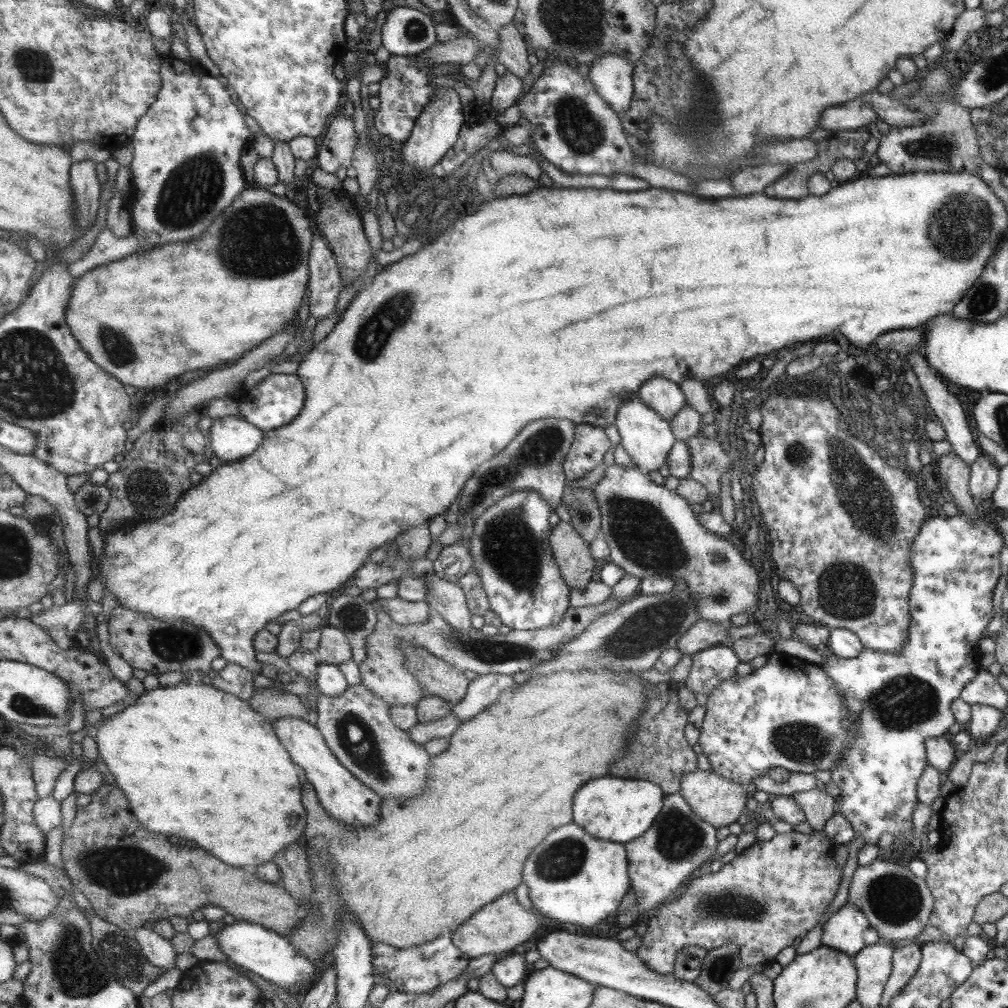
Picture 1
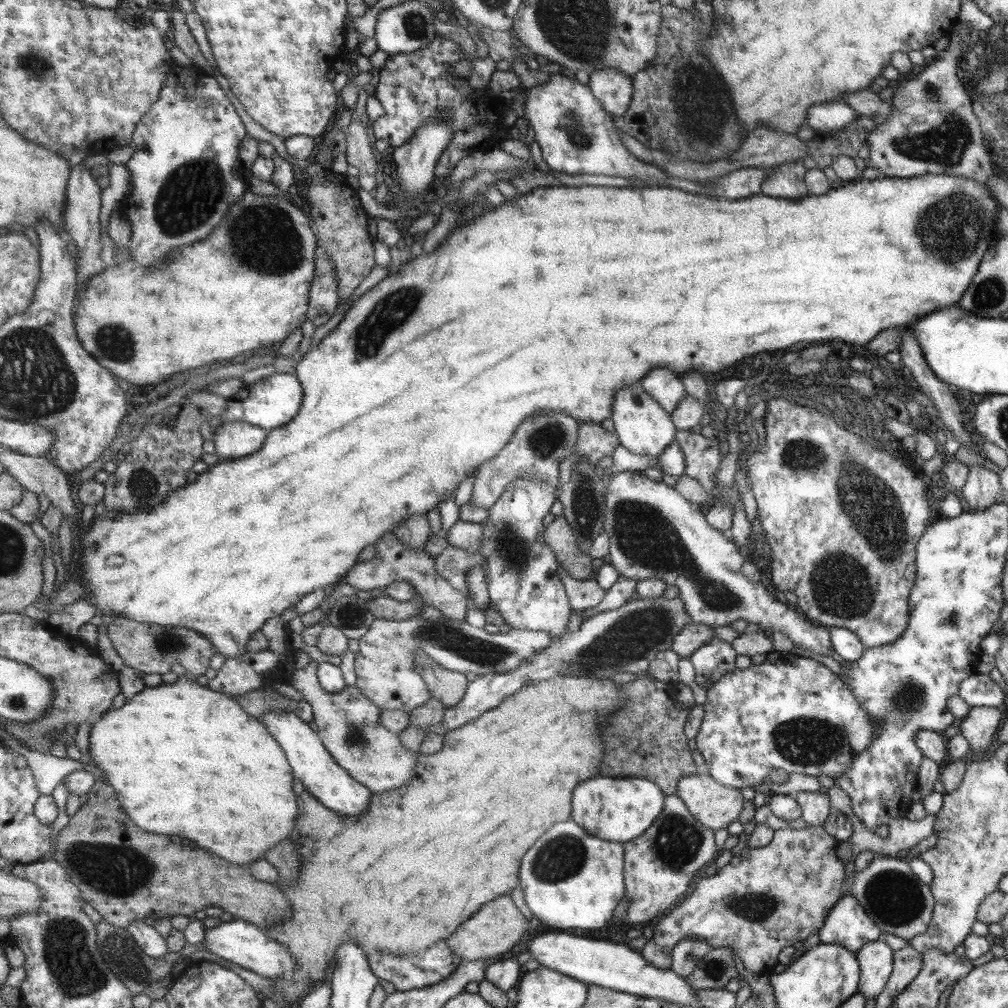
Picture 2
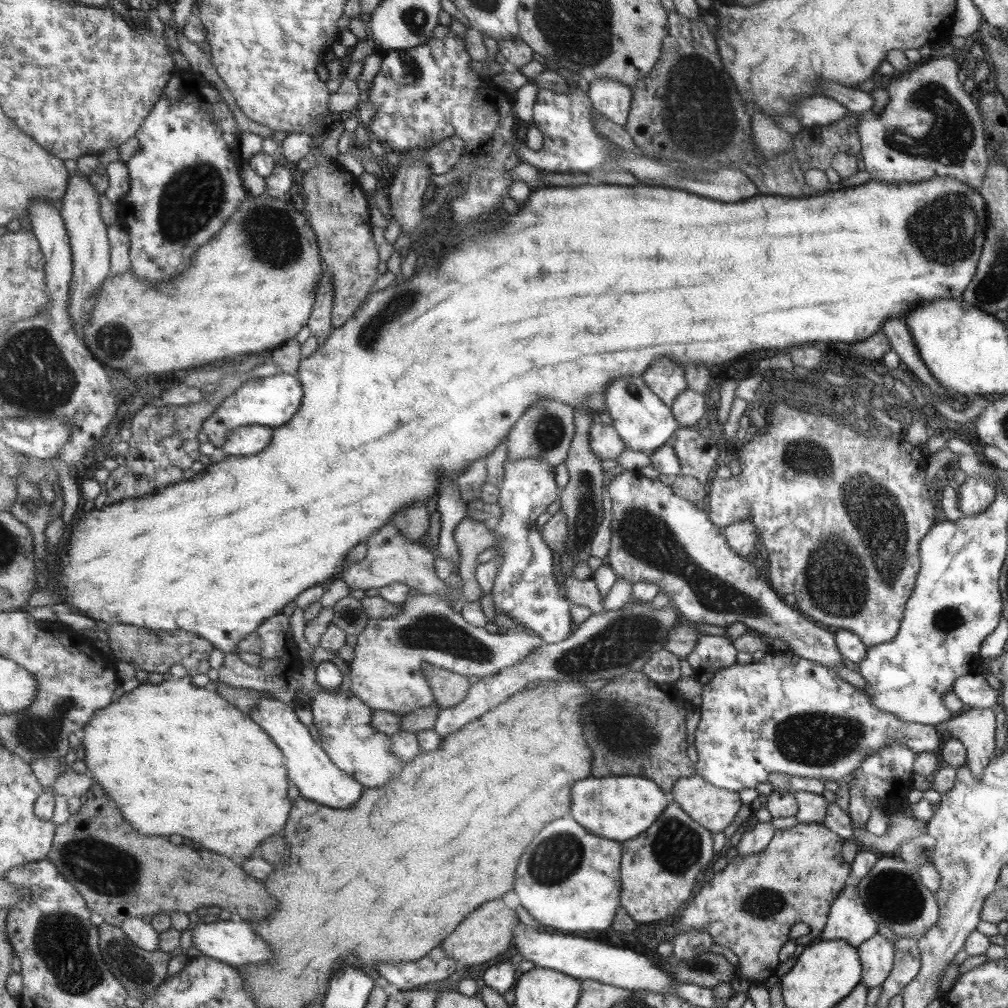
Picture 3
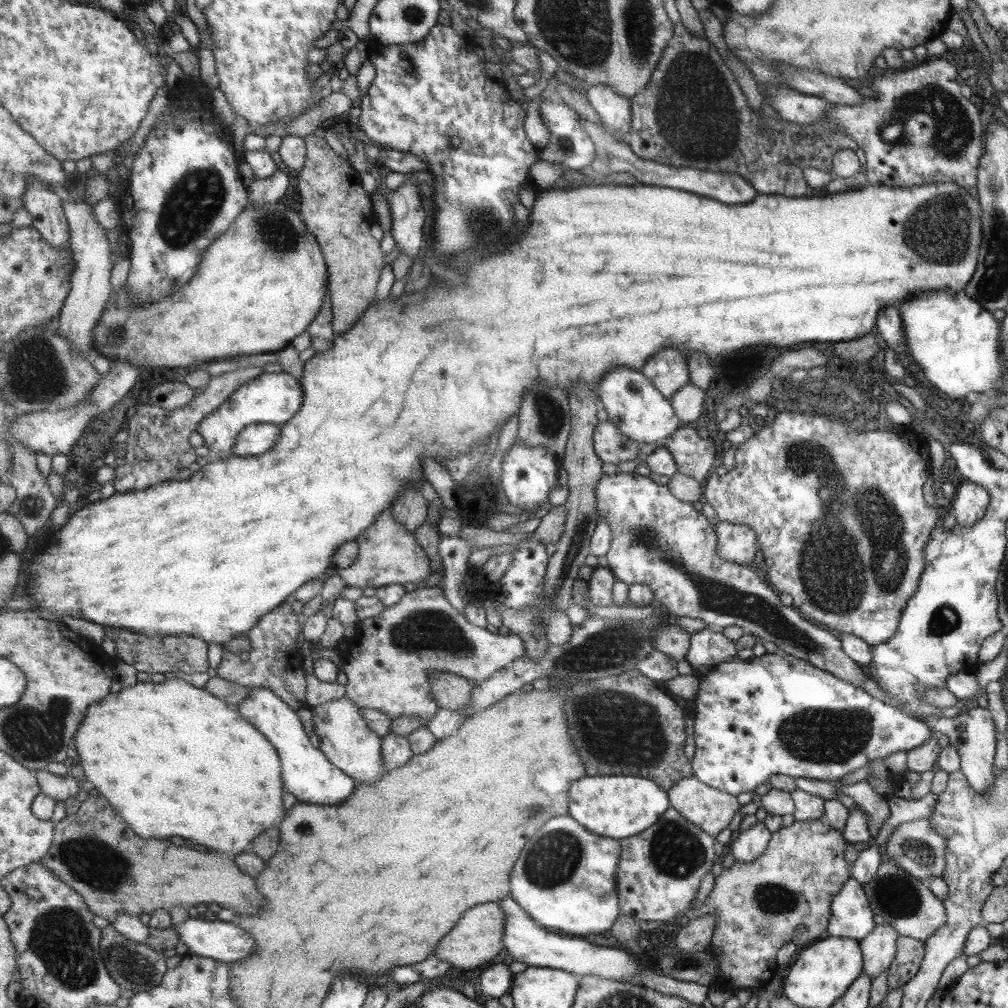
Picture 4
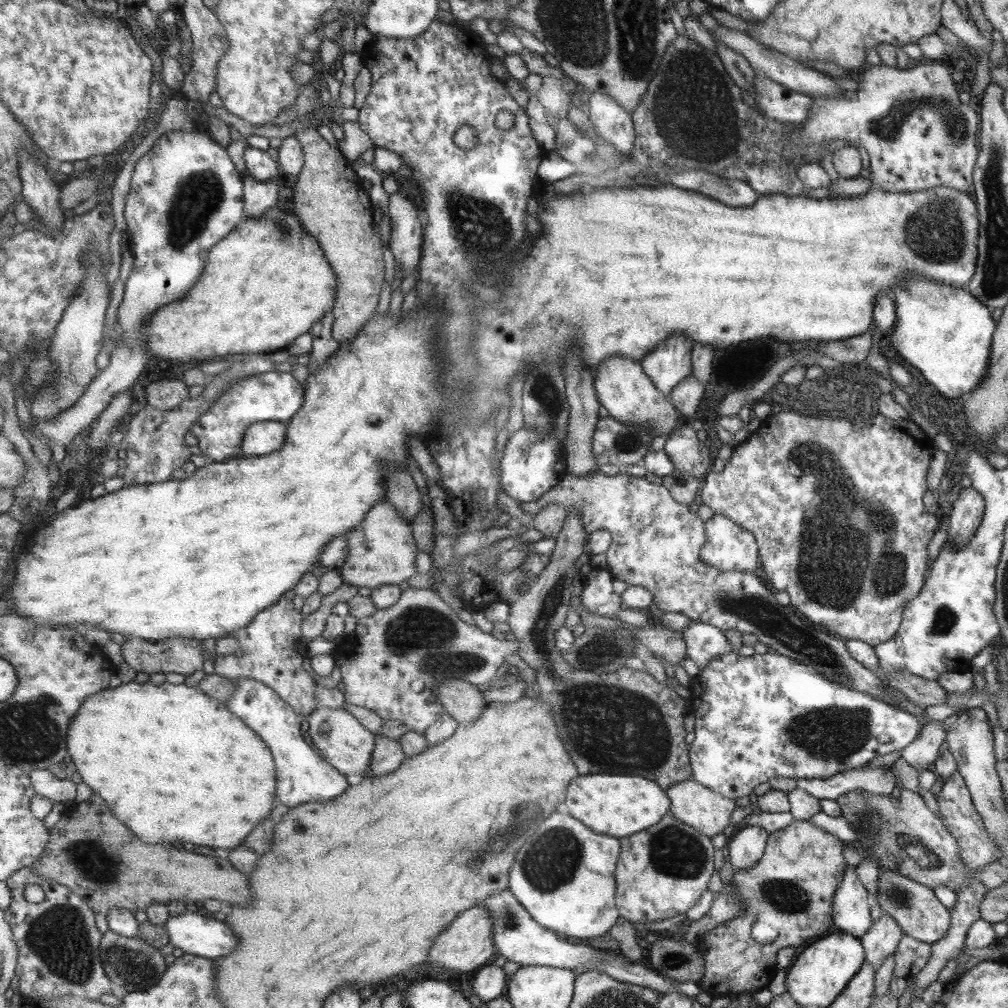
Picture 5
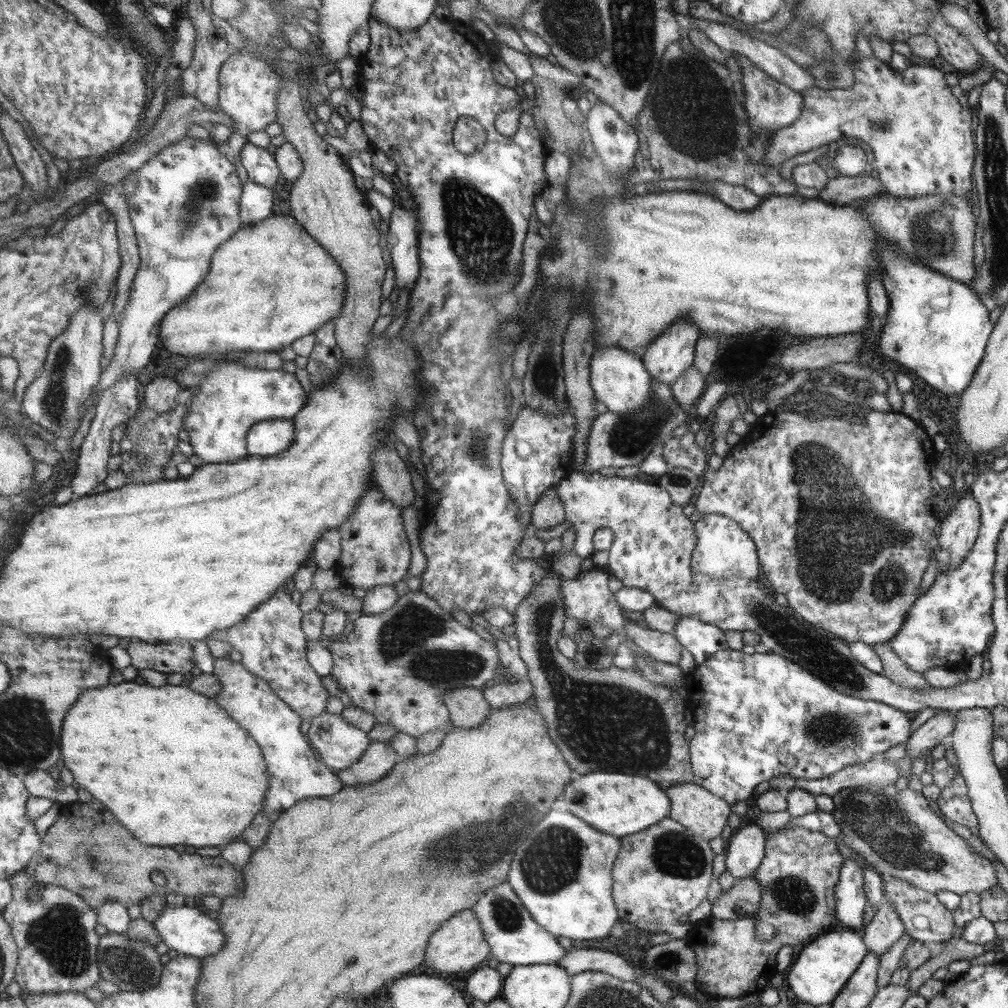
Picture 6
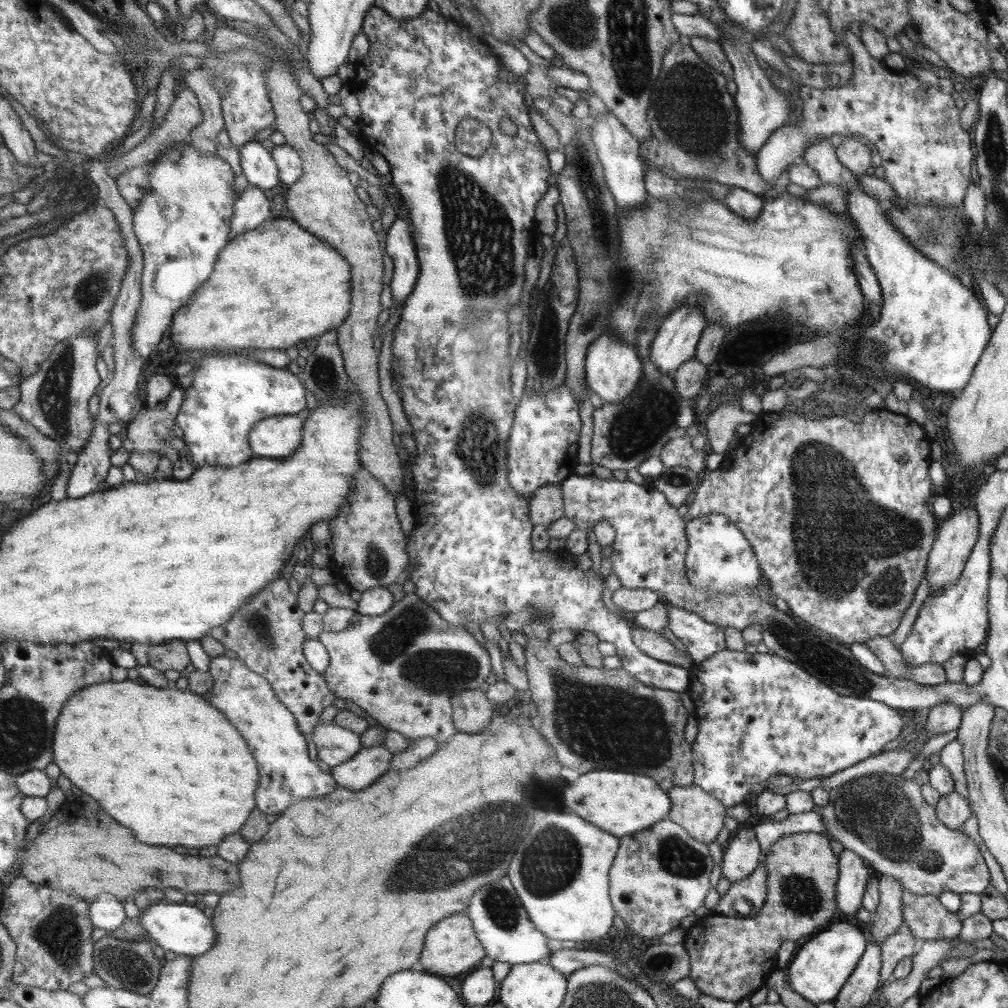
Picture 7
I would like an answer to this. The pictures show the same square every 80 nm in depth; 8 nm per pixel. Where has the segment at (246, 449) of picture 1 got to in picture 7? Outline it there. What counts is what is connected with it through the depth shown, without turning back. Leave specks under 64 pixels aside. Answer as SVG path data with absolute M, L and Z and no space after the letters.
M304 413L260 420L250 435L251 449L264 460L293 456L303 445L305 425Z

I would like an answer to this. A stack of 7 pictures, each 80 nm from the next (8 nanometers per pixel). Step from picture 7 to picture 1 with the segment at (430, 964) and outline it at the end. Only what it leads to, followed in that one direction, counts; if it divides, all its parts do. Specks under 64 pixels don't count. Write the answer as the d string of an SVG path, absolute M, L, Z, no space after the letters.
M513 890L498 896L489 904L483 905L482 908L471 916L466 923L462 923L453 932L452 942L455 948L461 949L467 956L477 958L483 955L503 953L515 948L517 944L525 942L533 932L537 930L537 920L531 912L525 912L513 896Z

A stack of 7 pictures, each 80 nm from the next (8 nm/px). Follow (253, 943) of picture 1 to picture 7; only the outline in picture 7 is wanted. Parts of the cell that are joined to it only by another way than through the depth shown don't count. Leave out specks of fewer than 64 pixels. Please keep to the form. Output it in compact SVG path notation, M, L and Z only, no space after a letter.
M166 898L155 903L153 908L149 906L145 912L140 914L141 925L148 931L153 946L157 945L164 950L173 952L176 956L197 957L209 952L217 940L213 922L207 914L203 914L201 908L189 906L187 903L175 904Z

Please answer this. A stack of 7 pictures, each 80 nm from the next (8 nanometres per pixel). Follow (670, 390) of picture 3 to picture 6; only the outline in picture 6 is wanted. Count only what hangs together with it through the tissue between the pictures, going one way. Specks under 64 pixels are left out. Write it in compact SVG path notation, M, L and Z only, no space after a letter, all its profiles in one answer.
M671 322L662 334L639 354L655 382L674 383L694 363L699 330L691 322Z

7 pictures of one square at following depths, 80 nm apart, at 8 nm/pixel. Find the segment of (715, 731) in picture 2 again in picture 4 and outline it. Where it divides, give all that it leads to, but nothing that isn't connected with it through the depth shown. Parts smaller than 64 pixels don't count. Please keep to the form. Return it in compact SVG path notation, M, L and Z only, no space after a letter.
M764 653L761 656L752 655L750 660L744 661L737 655L730 658L727 662L716 664L705 676L698 682L697 692L694 700L689 703L690 711L694 713L694 749L691 757L691 768L693 777L697 781L709 788L717 789L731 796L737 796L739 793L753 793L760 784L768 781L772 775L784 775L795 779L810 779L819 781L843 780L856 768L865 766L869 760L885 758L894 752L907 752L907 750L918 747L929 735L931 730L929 726L923 724L923 721L909 716L907 713L879 701L865 693L859 686L847 684L846 681L839 680L830 672L815 668L806 660L787 654Z

